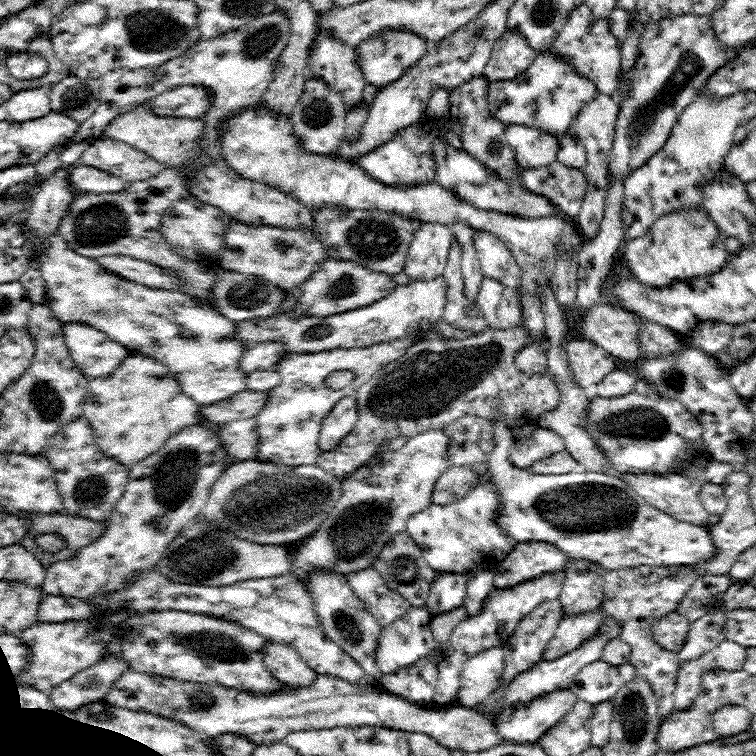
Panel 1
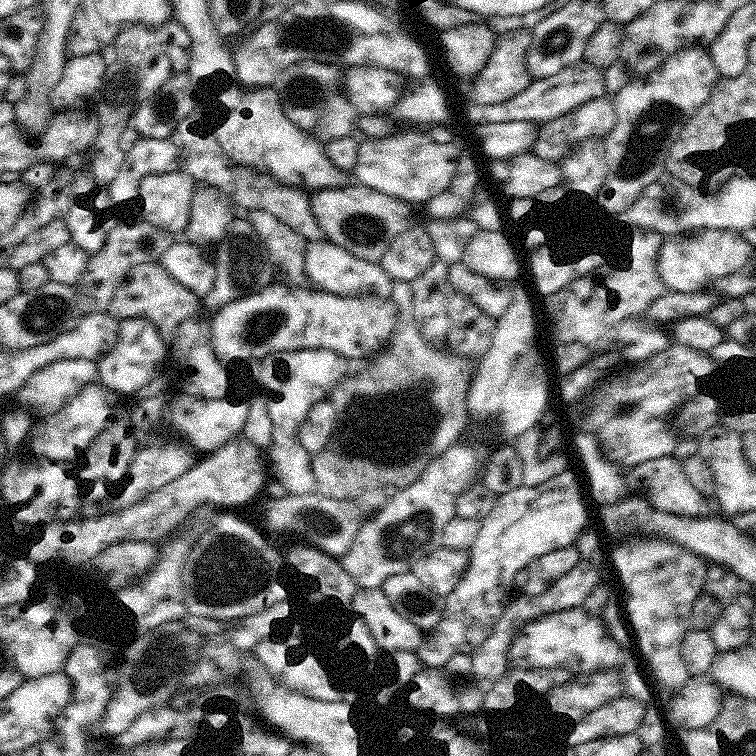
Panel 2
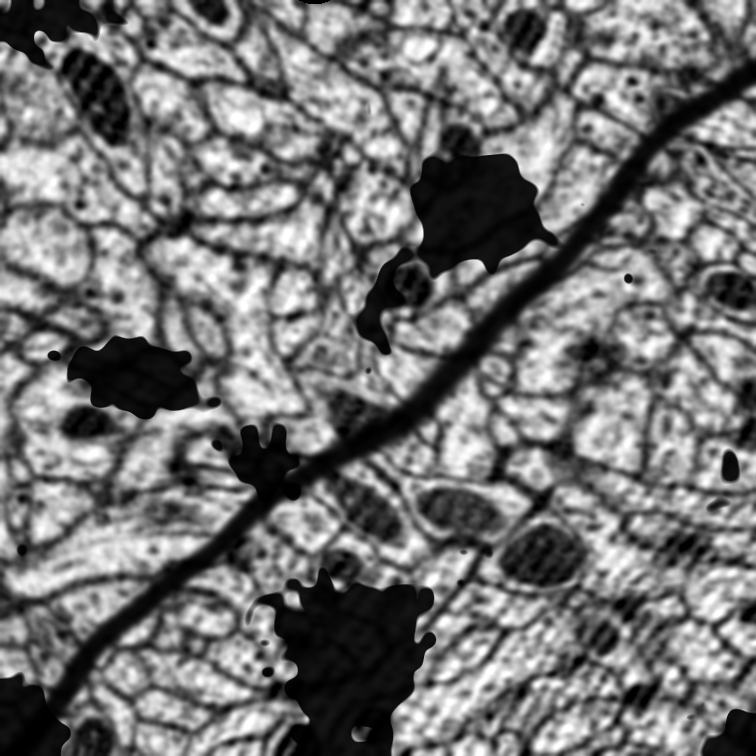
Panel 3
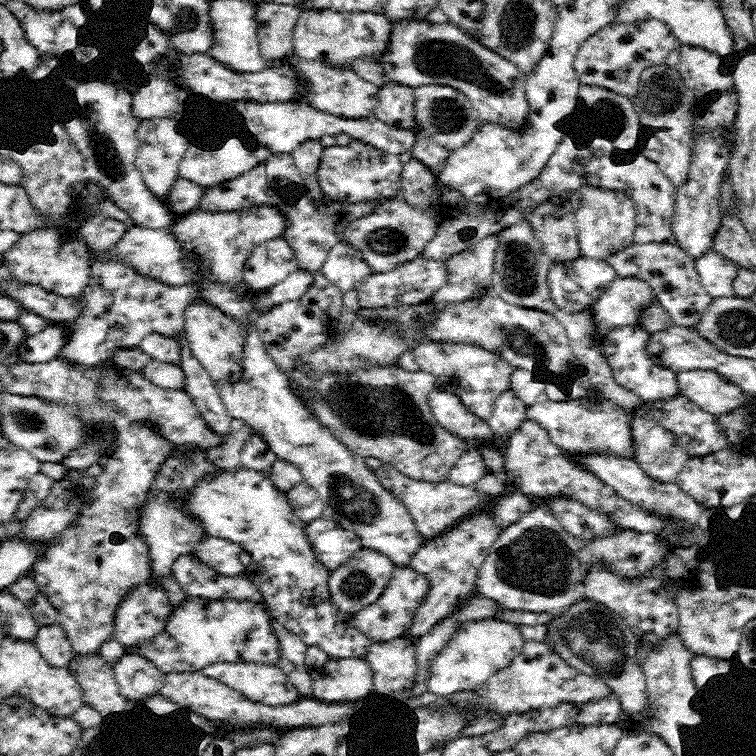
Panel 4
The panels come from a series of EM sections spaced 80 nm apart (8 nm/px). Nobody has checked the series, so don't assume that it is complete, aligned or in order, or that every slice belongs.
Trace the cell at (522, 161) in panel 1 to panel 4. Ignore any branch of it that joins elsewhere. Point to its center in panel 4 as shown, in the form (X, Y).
(220, 156)

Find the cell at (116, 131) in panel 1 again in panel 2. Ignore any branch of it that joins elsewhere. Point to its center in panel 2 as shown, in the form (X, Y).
(202, 158)

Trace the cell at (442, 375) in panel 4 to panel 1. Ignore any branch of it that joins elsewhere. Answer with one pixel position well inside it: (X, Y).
(299, 402)

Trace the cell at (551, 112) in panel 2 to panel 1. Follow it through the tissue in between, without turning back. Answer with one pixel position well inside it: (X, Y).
(586, 42)

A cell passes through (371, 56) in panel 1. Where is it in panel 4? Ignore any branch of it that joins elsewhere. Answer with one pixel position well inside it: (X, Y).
(396, 102)

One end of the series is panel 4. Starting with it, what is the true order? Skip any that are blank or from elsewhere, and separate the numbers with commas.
4, 2, 3, 1

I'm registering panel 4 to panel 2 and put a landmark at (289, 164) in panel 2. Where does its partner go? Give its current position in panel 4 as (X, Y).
(466, 185)

